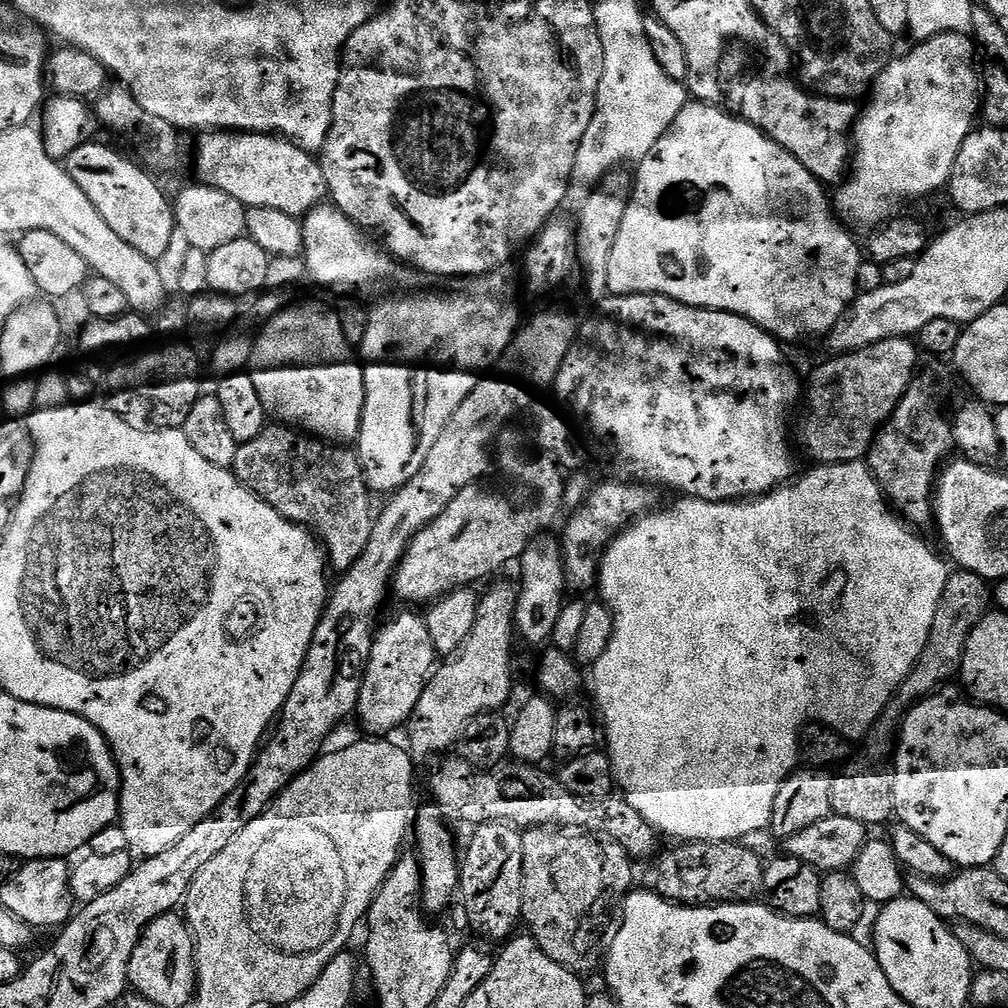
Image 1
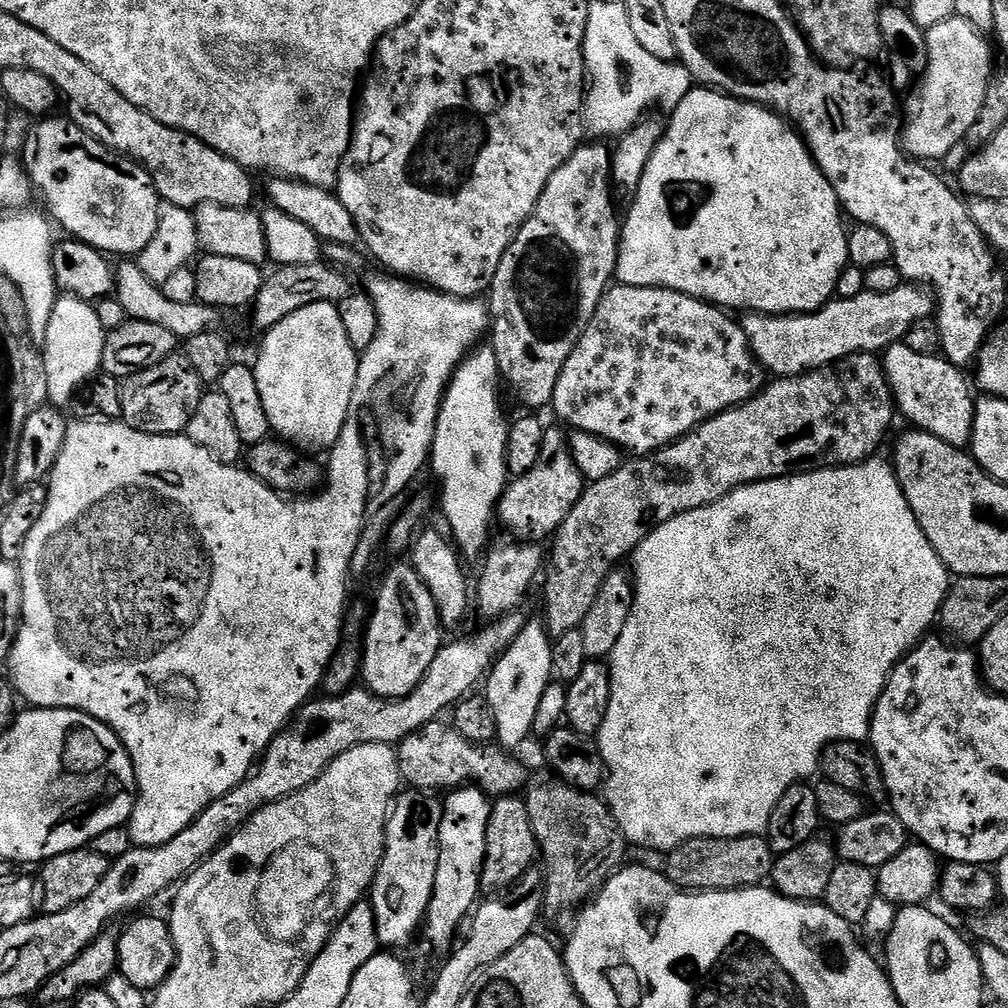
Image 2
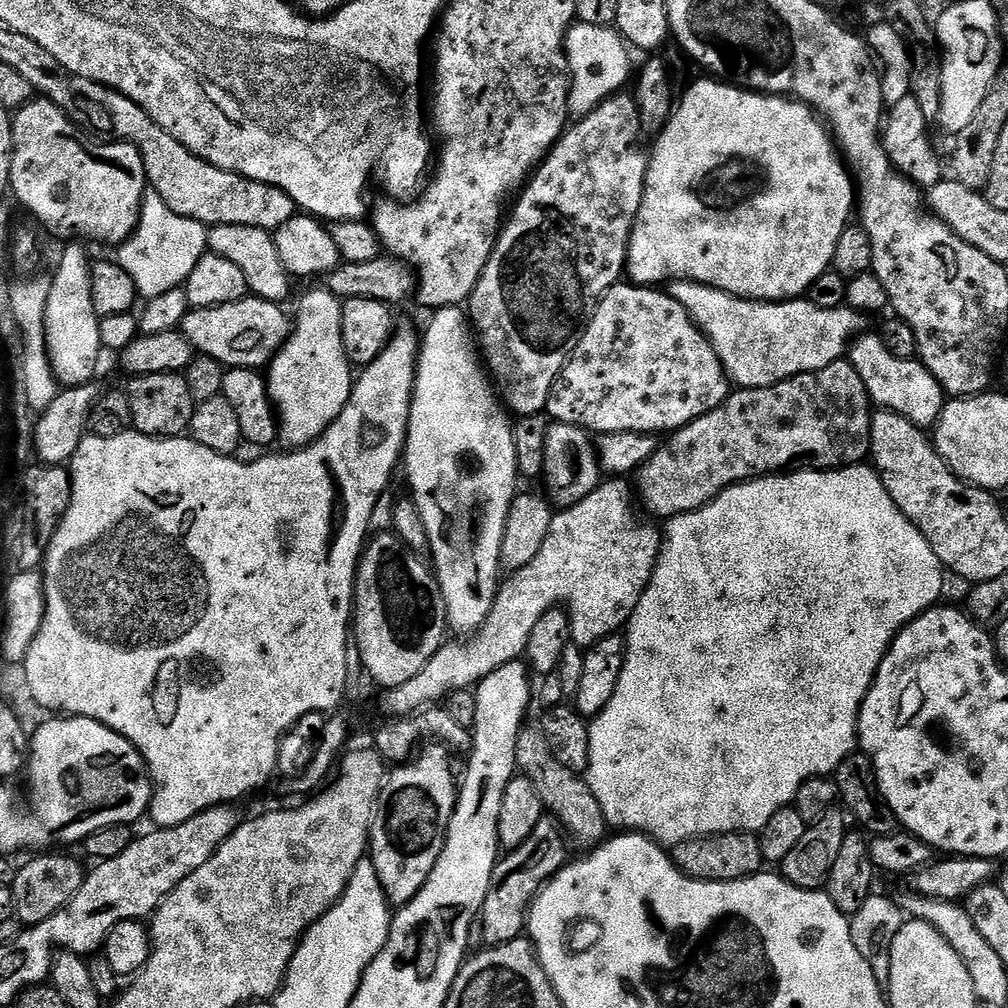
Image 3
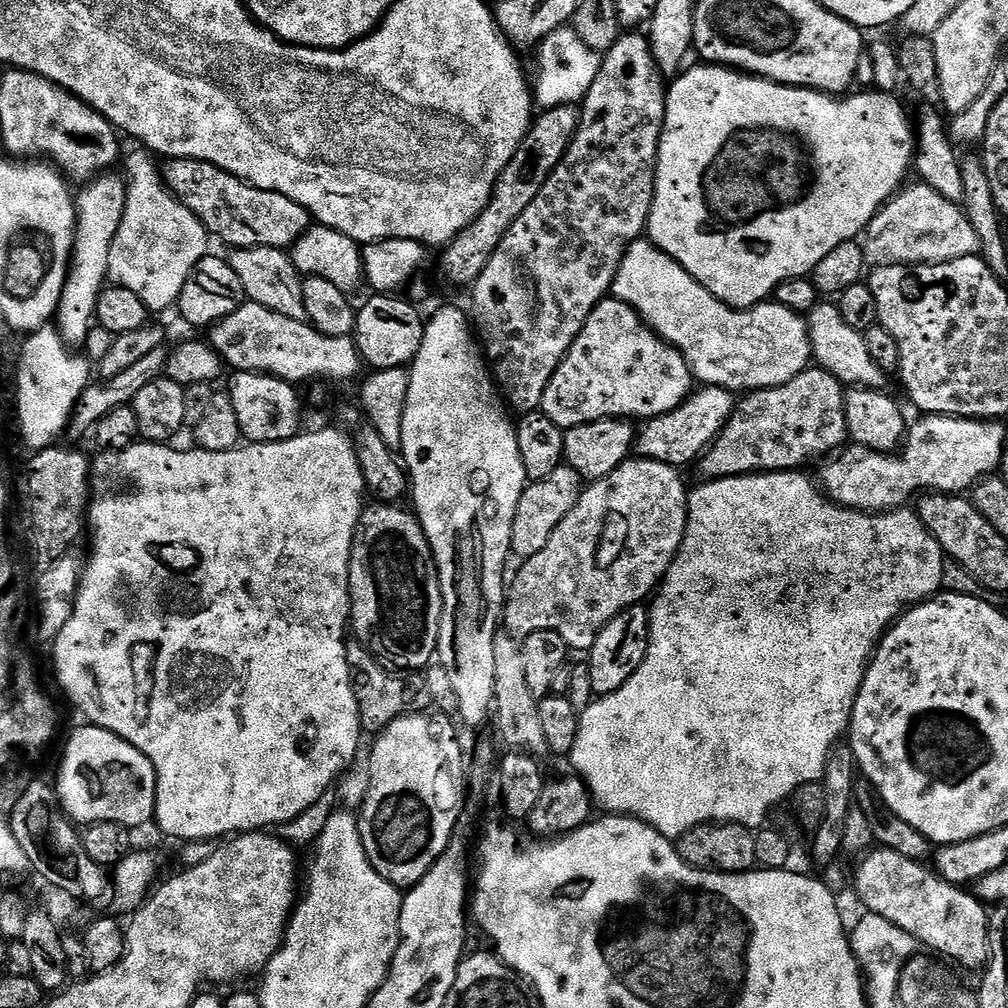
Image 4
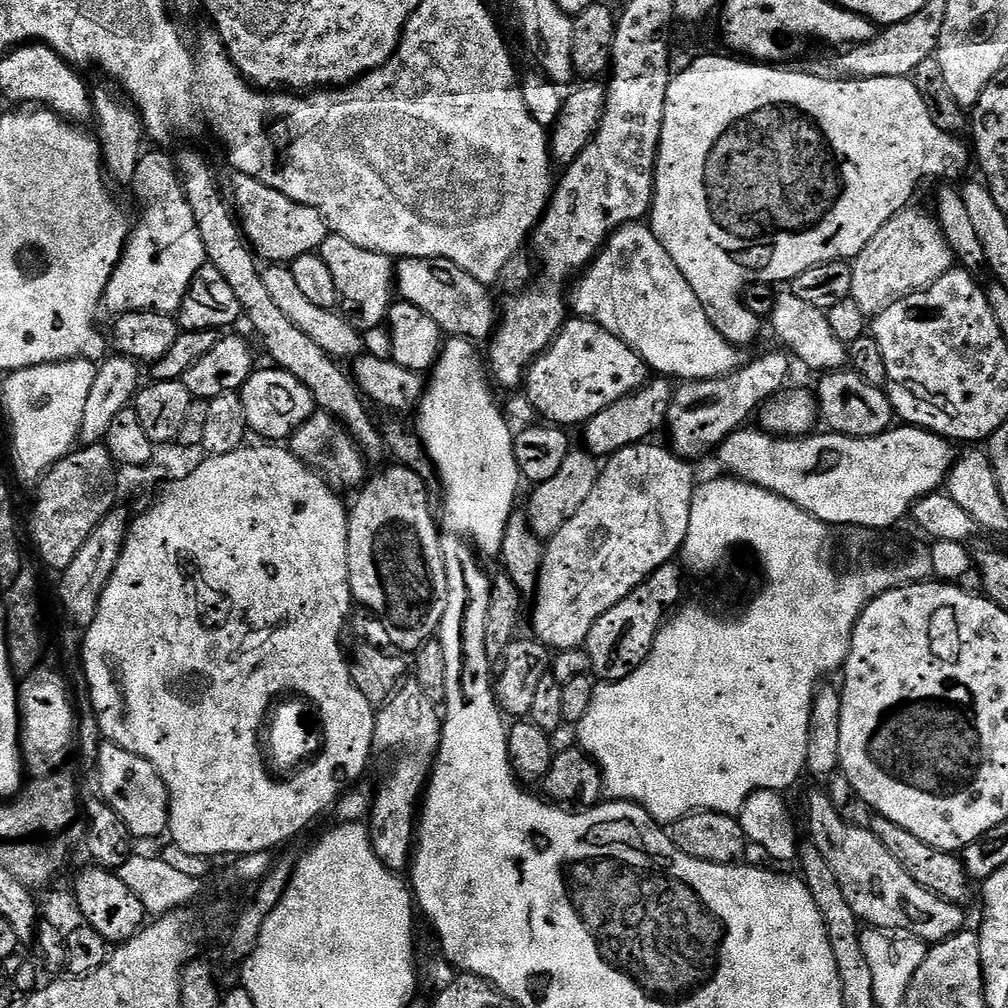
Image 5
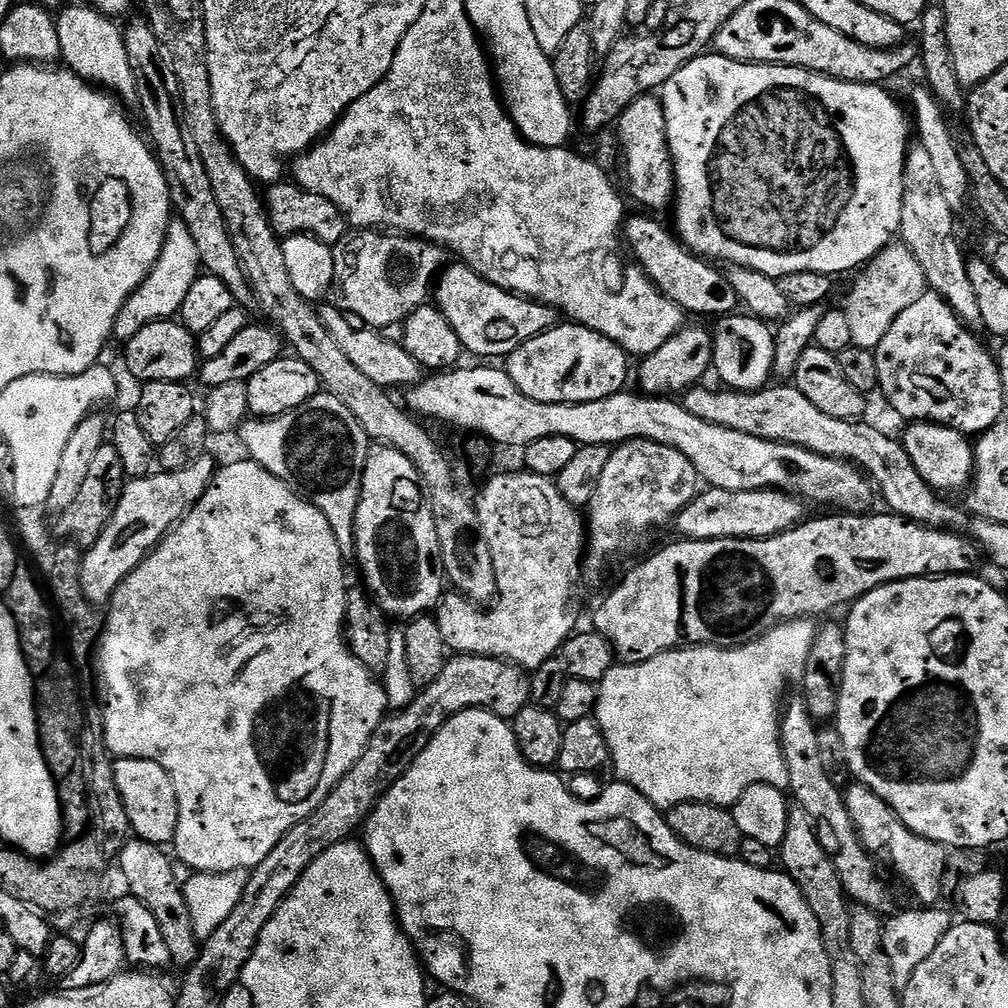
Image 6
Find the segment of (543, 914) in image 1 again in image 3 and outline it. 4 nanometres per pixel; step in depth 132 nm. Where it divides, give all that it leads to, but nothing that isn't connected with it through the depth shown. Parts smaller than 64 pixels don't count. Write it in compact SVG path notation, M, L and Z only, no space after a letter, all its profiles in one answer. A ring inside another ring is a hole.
M526 726L520 732L516 751L516 767L528 777L530 782L534 782L545 809L551 813L557 825L567 833L570 840L570 835L572 835L573 845L576 843L578 847L584 848L580 850L592 850L597 844L604 843L609 835L610 825L602 814L602 806L598 806L598 798L594 798L587 779L566 770L566 766L562 766L562 762L554 758L554 750L550 750L550 742L546 742L544 733L539 727Z

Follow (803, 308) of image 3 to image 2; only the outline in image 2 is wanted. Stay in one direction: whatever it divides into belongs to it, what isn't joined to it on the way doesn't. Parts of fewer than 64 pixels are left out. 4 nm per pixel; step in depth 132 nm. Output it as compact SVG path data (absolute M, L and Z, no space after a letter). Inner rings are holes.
M902 286L898 290L890 290L890 294L874 294L865 291L858 298L833 299L824 305L819 312L789 314L787 316L766 316L763 314L748 314L743 317L744 332L752 343L752 353L773 377L800 376L804 372L813 372L816 368L825 368L835 360L853 356L859 352L873 354L883 353L892 344L901 343L904 336L919 320L933 315L934 300L927 291L916 286Z

